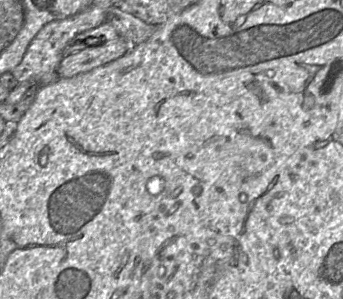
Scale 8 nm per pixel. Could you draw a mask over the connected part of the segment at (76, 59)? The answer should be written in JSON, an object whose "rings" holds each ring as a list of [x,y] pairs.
{"rings":[[[122,37],[97,46],[90,46],[76,53],[63,56],[57,68],[60,78],[72,78],[106,65],[126,54],[131,45]]]}

